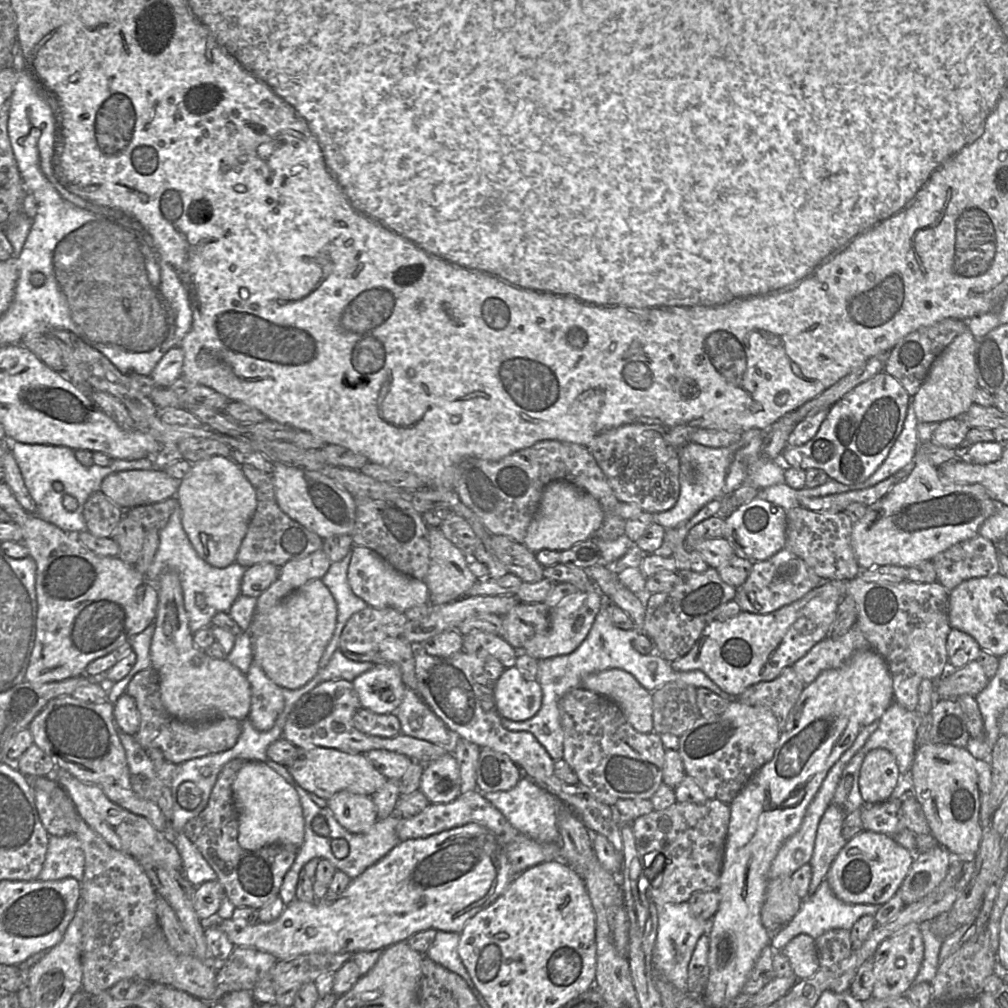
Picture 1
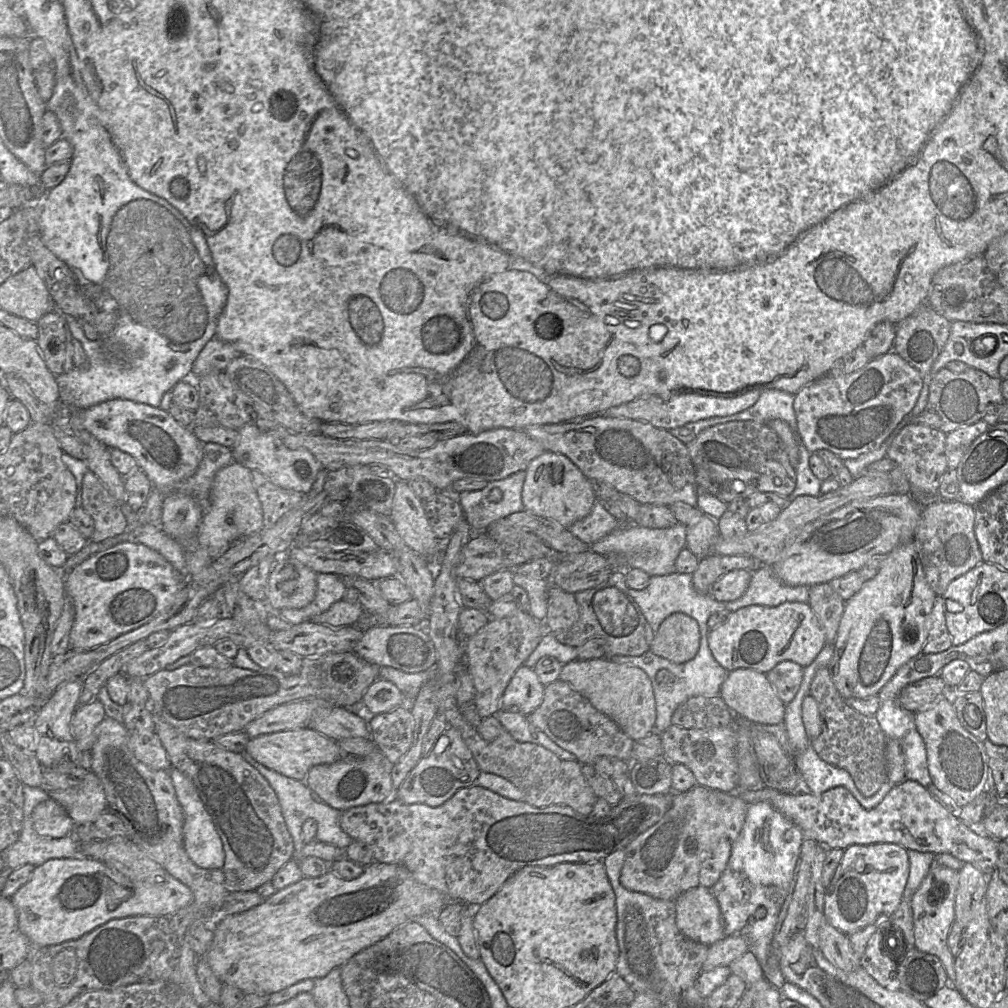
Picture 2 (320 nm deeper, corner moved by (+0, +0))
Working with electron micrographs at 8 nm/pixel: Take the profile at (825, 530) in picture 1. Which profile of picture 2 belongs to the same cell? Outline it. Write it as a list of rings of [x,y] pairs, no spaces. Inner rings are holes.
[[[829,583],[809,587],[808,604],[815,613],[825,634],[825,644],[834,643],[844,613],[844,603]]]

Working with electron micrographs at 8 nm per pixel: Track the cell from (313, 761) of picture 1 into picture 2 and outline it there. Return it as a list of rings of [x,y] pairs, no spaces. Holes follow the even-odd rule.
[[[310,726],[251,738],[245,751],[265,767],[299,781],[305,781],[313,766],[342,759],[338,743]]]

